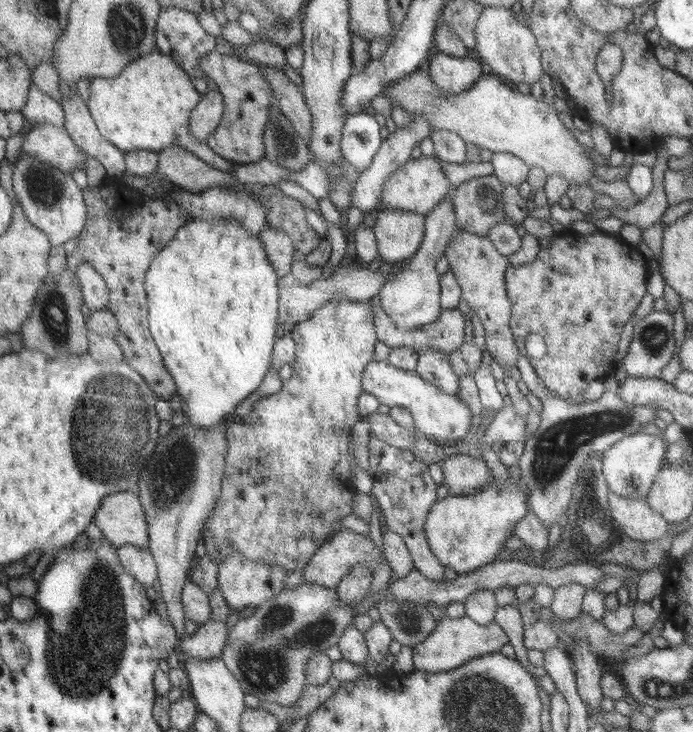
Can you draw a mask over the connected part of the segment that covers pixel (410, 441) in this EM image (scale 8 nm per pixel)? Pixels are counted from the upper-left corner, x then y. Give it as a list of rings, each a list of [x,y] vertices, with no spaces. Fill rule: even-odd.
[[[374,412],[366,417],[370,423],[370,436],[399,449],[414,446],[414,431],[400,426],[390,414]]]

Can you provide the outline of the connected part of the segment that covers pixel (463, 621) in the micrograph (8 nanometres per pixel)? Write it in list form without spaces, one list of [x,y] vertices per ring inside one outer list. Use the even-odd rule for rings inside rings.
[[[468,616],[460,619],[445,617],[437,622],[436,629],[432,633],[413,647],[412,662],[416,671],[447,672],[462,667],[464,663],[478,659],[479,656],[500,653],[502,646],[508,643],[508,636],[496,622],[483,626]]]

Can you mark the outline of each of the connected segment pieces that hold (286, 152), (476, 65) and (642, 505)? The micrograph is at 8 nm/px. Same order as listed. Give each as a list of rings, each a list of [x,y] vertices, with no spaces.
[[[275,104],[264,130],[264,157],[290,171],[302,171],[312,161],[312,151],[306,148],[307,142],[299,136],[298,130],[288,121]]]
[[[438,52],[427,61],[425,68],[437,88],[445,94],[459,94],[469,90],[487,72],[482,62]]]
[[[610,493],[610,506],[612,518],[620,525],[621,535],[631,540],[642,542],[659,540],[670,530],[670,522],[651,507],[650,501],[646,497],[626,499],[616,493]]]

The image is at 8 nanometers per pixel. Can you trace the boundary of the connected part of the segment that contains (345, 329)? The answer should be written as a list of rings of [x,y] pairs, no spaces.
[[[332,299],[322,308],[313,311],[310,320],[298,323],[292,329],[291,336],[295,343],[295,359],[290,364],[292,376],[284,379],[280,392],[264,397],[253,404],[251,412],[244,417],[229,418],[226,422],[228,458],[227,474],[223,479],[223,496],[219,500],[219,506],[215,507],[215,514],[207,520],[204,531],[204,542],[206,542],[206,554],[208,554],[217,564],[227,560],[232,554],[246,556],[249,560],[261,562],[268,566],[280,566],[286,571],[304,569],[310,563],[310,559],[326,541],[332,538],[334,528],[338,526],[336,522],[348,516],[352,512],[352,499],[354,499],[354,486],[350,482],[350,428],[359,422],[361,415],[359,412],[359,396],[365,390],[363,388],[363,372],[367,364],[375,359],[374,349],[379,342],[374,329],[374,313],[370,301],[353,301],[348,299]]]

